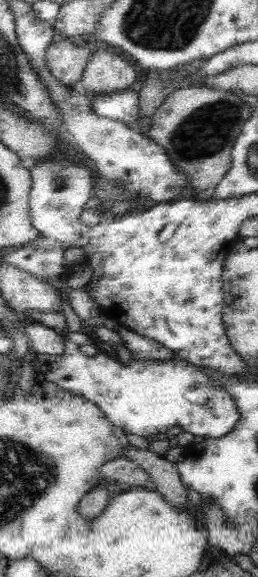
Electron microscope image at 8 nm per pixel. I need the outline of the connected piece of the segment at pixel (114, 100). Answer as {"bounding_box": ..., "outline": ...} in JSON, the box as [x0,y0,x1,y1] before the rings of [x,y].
{"bounding_box":[84,87,152,131],"outline":[[[131,87],[112,95],[90,95],[84,91],[91,102],[90,107],[96,116],[120,121],[126,126],[146,131],[152,122],[152,116],[141,116],[140,94]]]}

